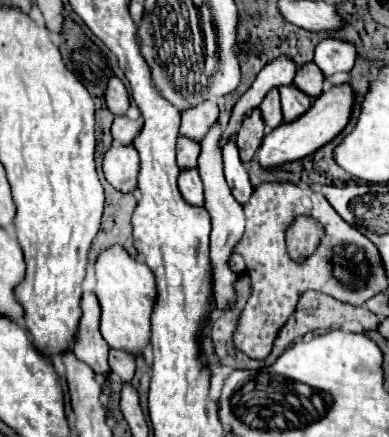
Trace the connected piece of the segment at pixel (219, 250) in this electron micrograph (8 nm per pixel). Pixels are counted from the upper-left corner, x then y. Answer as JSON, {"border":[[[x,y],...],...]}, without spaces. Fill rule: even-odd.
{"border":[[[212,124],[208,132],[204,134],[204,140],[200,140],[200,160],[198,160],[198,174],[204,184],[204,208],[210,212],[212,218],[212,232],[210,232],[210,258],[212,258],[212,270],[214,270],[214,288],[216,288],[216,304],[218,310],[224,310],[226,304],[232,302],[234,298],[234,280],[238,278],[228,266],[226,260],[232,254],[232,246],[240,240],[244,232],[244,210],[242,204],[236,202],[236,198],[230,194],[230,188],[224,180],[222,172],[222,160],[220,160],[220,136],[222,130],[218,124]]]}

